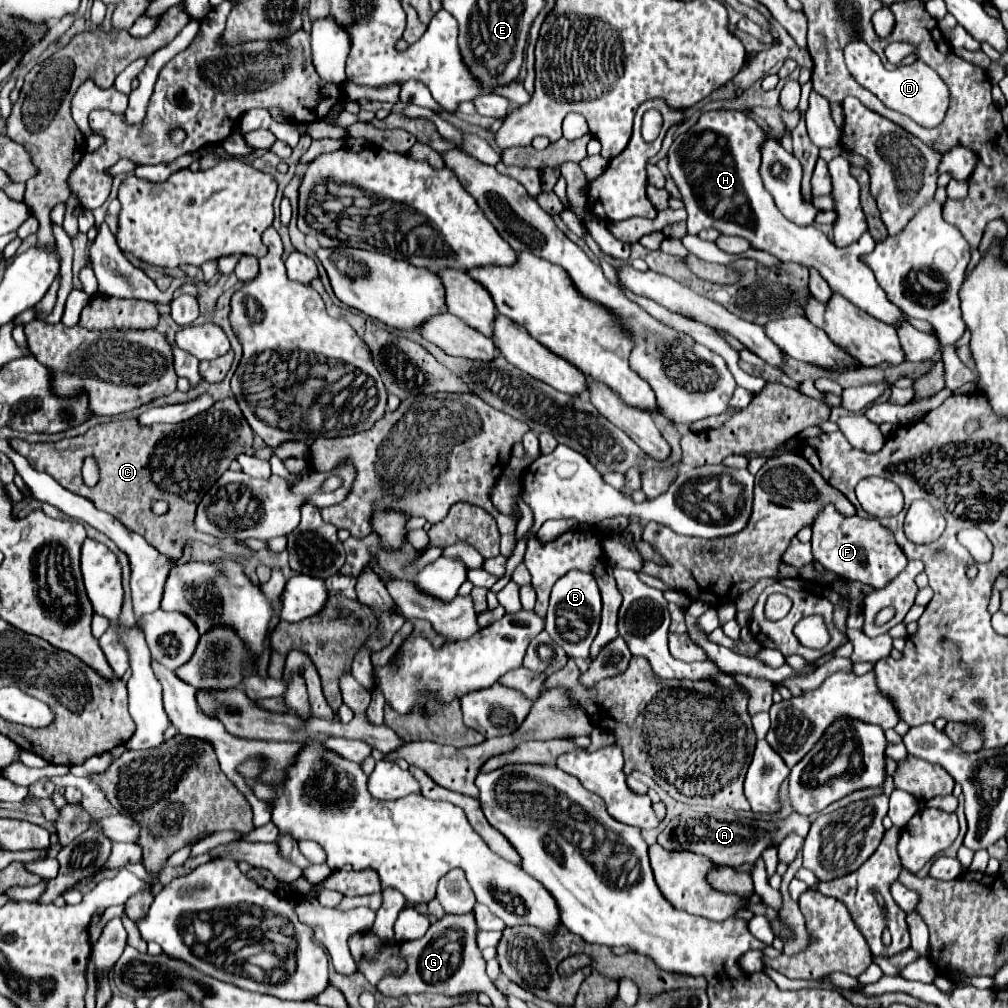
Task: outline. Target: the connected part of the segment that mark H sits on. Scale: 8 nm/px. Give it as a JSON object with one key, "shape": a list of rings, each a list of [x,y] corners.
{"shape":[[[738,109],[706,111],[700,115],[700,119],[694,127],[690,127],[686,133],[682,133],[674,139],[674,143],[668,151],[668,169],[670,169],[670,175],[682,193],[684,205],[686,205],[688,233],[696,235],[698,231],[712,227],[712,229],[718,229],[722,235],[744,237],[752,245],[752,249],[772,253],[780,261],[792,261],[792,263],[804,265],[808,269],[814,267],[826,279],[832,293],[840,293],[850,303],[854,303],[858,309],[862,309],[868,315],[898,329],[900,323],[908,321],[904,311],[898,309],[896,305],[892,305],[892,301],[888,301],[886,293],[876,283],[872,269],[868,269],[868,265],[864,265],[864,261],[862,261],[862,257],[872,253],[872,249],[874,249],[874,239],[870,237],[870,233],[864,233],[864,237],[860,237],[856,243],[840,249],[834,243],[830,243],[826,239],[826,235],[822,231],[818,231],[814,225],[812,227],[798,227],[798,225],[790,223],[784,215],[778,213],[778,209],[776,209],[770,193],[764,189],[760,173],[758,173],[760,151],[762,151],[762,145],[766,139],[768,139],[768,133],[748,113],[738,111]]]}

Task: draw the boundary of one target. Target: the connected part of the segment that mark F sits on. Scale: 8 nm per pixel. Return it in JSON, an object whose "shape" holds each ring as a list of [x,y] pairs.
{"shape":[[[824,505],[824,509],[834,509],[834,517],[830,515],[832,511],[820,511],[818,523],[812,525],[812,555],[818,563],[822,563],[824,569],[876,589],[888,585],[898,573],[906,569],[908,559],[904,551],[898,547],[892,533],[876,519],[862,519],[858,515],[840,517],[834,505]]]}

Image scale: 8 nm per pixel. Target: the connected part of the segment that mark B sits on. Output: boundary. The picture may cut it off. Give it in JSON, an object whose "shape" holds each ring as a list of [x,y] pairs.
{"shape":[[[568,571],[562,579],[556,581],[552,595],[550,595],[550,605],[546,613],[546,631],[548,635],[566,651],[568,657],[588,657],[590,645],[598,633],[600,625],[600,591],[596,585],[596,579],[590,573],[584,571]]]}

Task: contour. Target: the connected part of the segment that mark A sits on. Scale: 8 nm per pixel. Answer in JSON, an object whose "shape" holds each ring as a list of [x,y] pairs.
{"shape":[[[688,809],[666,825],[666,829],[658,835],[658,843],[664,849],[682,849],[706,855],[720,865],[740,865],[744,861],[758,861],[768,847],[778,847],[790,833],[806,837],[808,829],[810,819],[800,813],[790,813],[784,819],[746,819],[724,811],[706,813]]]}

